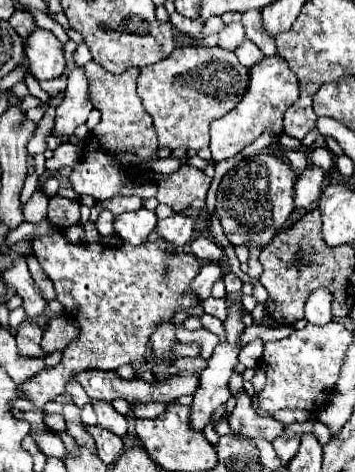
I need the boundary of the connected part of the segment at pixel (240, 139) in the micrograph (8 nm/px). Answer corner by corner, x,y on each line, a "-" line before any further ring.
264,58
260,64
250,68
250,86
242,102
230,110
226,116
218,118
210,126
210,152
216,162
236,156
242,148
252,144
266,128
272,128
274,134
282,132
282,118
288,106
298,98
298,78
292,74
290,66
280,58

